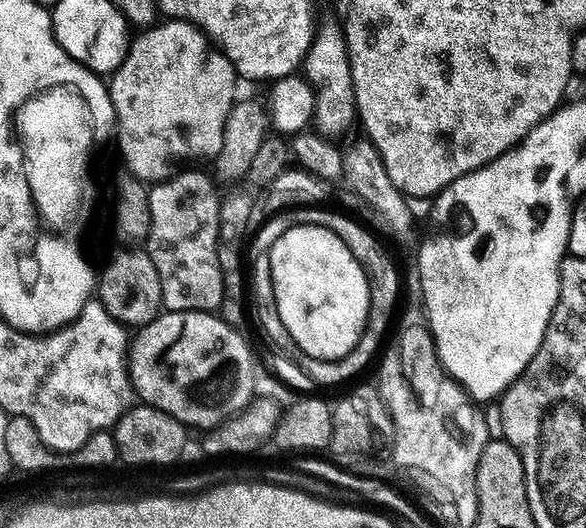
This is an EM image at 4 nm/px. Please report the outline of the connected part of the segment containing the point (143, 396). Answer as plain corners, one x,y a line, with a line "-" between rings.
165,310
134,334
137,335
134,338
132,335
127,346
129,382
134,395
144,405
167,412
167,416
179,420
186,428
198,426
201,432
208,432
253,401
253,354
245,343
244,333
228,326
216,313
207,310

